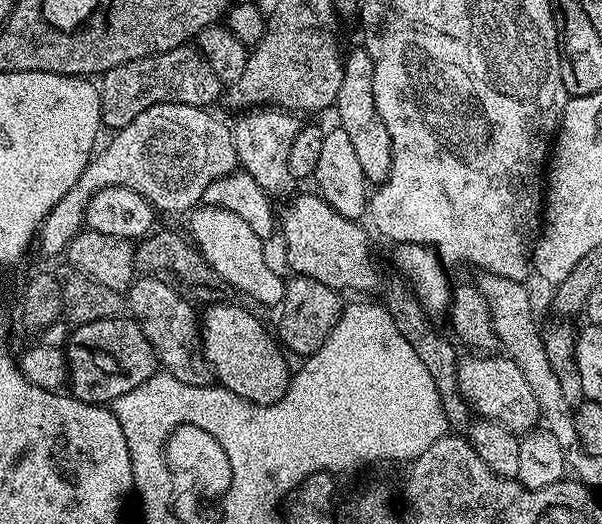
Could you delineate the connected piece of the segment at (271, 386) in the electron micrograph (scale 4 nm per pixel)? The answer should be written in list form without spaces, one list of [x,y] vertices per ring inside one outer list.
[[[235,302],[211,304],[200,316],[200,343],[202,354],[210,366],[213,379],[232,394],[244,398],[253,404],[271,404],[279,400],[288,390],[292,368],[286,365],[287,353],[280,347],[273,335],[266,333],[266,328],[246,308]]]

